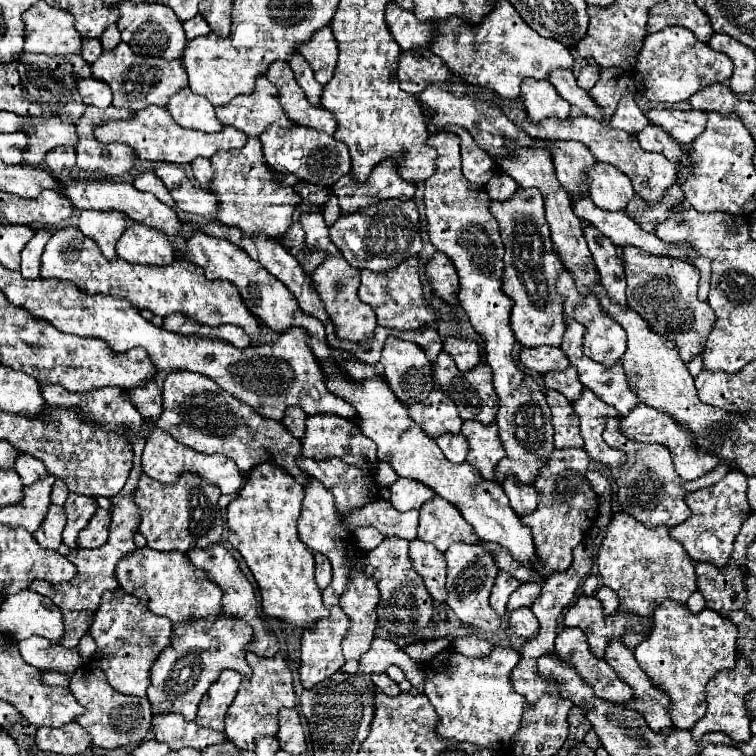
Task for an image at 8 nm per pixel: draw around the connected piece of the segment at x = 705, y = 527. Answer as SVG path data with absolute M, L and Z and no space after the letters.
M730 469L730 473L720 483L686 495L686 503L692 509L692 517L688 517L678 527L672 527L670 535L684 545L686 553L694 561L708 561L718 569L728 563L734 549L734 539L744 519L752 513L750 503L746 499L746 487L746 475L740 469Z

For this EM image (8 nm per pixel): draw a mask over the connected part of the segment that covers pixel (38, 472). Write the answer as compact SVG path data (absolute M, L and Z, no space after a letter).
M30 455L18 457L18 469L16 469L16 473L20 475L20 479L22 479L22 483L24 483L26 487L38 483L40 479L44 479L44 477L48 475L48 471L46 471L46 467L42 465L42 461L38 461L38 459L30 457Z

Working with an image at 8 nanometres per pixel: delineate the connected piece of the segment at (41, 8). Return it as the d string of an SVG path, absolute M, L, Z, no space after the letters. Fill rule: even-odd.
M38 1L36 5L32 5L30 9L24 11L22 19L26 23L24 51L44 53L44 55L80 55L82 37L74 29L74 21L72 21L70 13L56 9L56 7L50 7L46 1Z

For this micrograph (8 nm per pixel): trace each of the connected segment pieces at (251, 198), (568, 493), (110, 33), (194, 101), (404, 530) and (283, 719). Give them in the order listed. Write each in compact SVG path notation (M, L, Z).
M250 137L242 149L218 151L210 161L214 165L214 179L210 189L212 193L216 193L220 203L214 219L222 221L224 225L238 227L246 237L260 233L280 241L292 227L292 215L298 207L300 197L292 187L278 187L272 171L264 165L260 139Z
M554 449L550 461L544 465L542 473L536 477L534 487L538 491L538 513L530 513L530 517L522 517L522 523L532 529L534 545L538 557L544 561L544 573L538 575L530 567L516 563L504 549L498 545L484 543L486 549L496 553L496 565L500 571L510 573L520 583L540 581L556 571L566 571L572 563L572 549L586 537L586 533L594 527L598 517L598 495L590 487L586 473L590 465L590 455L586 449Z
M108 29L104 35L102 35L102 47L104 49L114 49L114 45L118 45L120 41L120 31L118 29Z
M182 89L182 93L176 93L170 99L168 111L174 121L186 129L196 129L204 133L216 133L224 129L222 121L216 117L214 105L206 97L194 95L190 89Z
M374 499L370 505L358 509L358 513L350 513L350 517L342 517L346 529L354 531L356 527L370 525L376 527L384 537L400 537L406 541L416 539L418 527L418 511L396 511L388 501Z
M282 709L280 711L280 729L278 729L278 741L282 751L290 755L304 755L306 753L306 739L300 723L300 715L294 709Z

